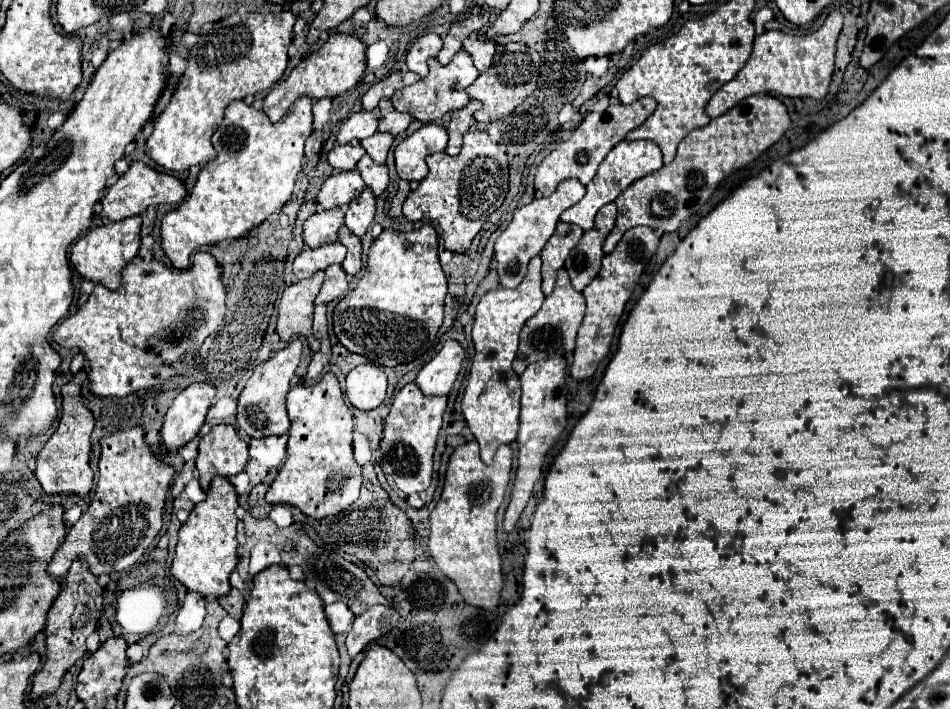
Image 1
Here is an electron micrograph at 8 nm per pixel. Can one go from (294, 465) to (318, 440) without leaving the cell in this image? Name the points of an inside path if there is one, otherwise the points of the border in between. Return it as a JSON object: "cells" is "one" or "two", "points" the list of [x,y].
{"cells":"one","points":[[304,450]]}

